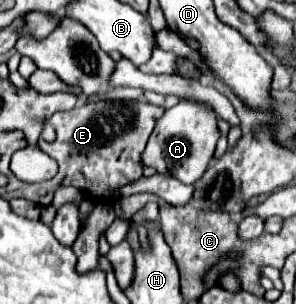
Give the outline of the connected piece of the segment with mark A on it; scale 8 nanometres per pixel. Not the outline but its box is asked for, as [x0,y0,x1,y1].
[143,98,221,184]

